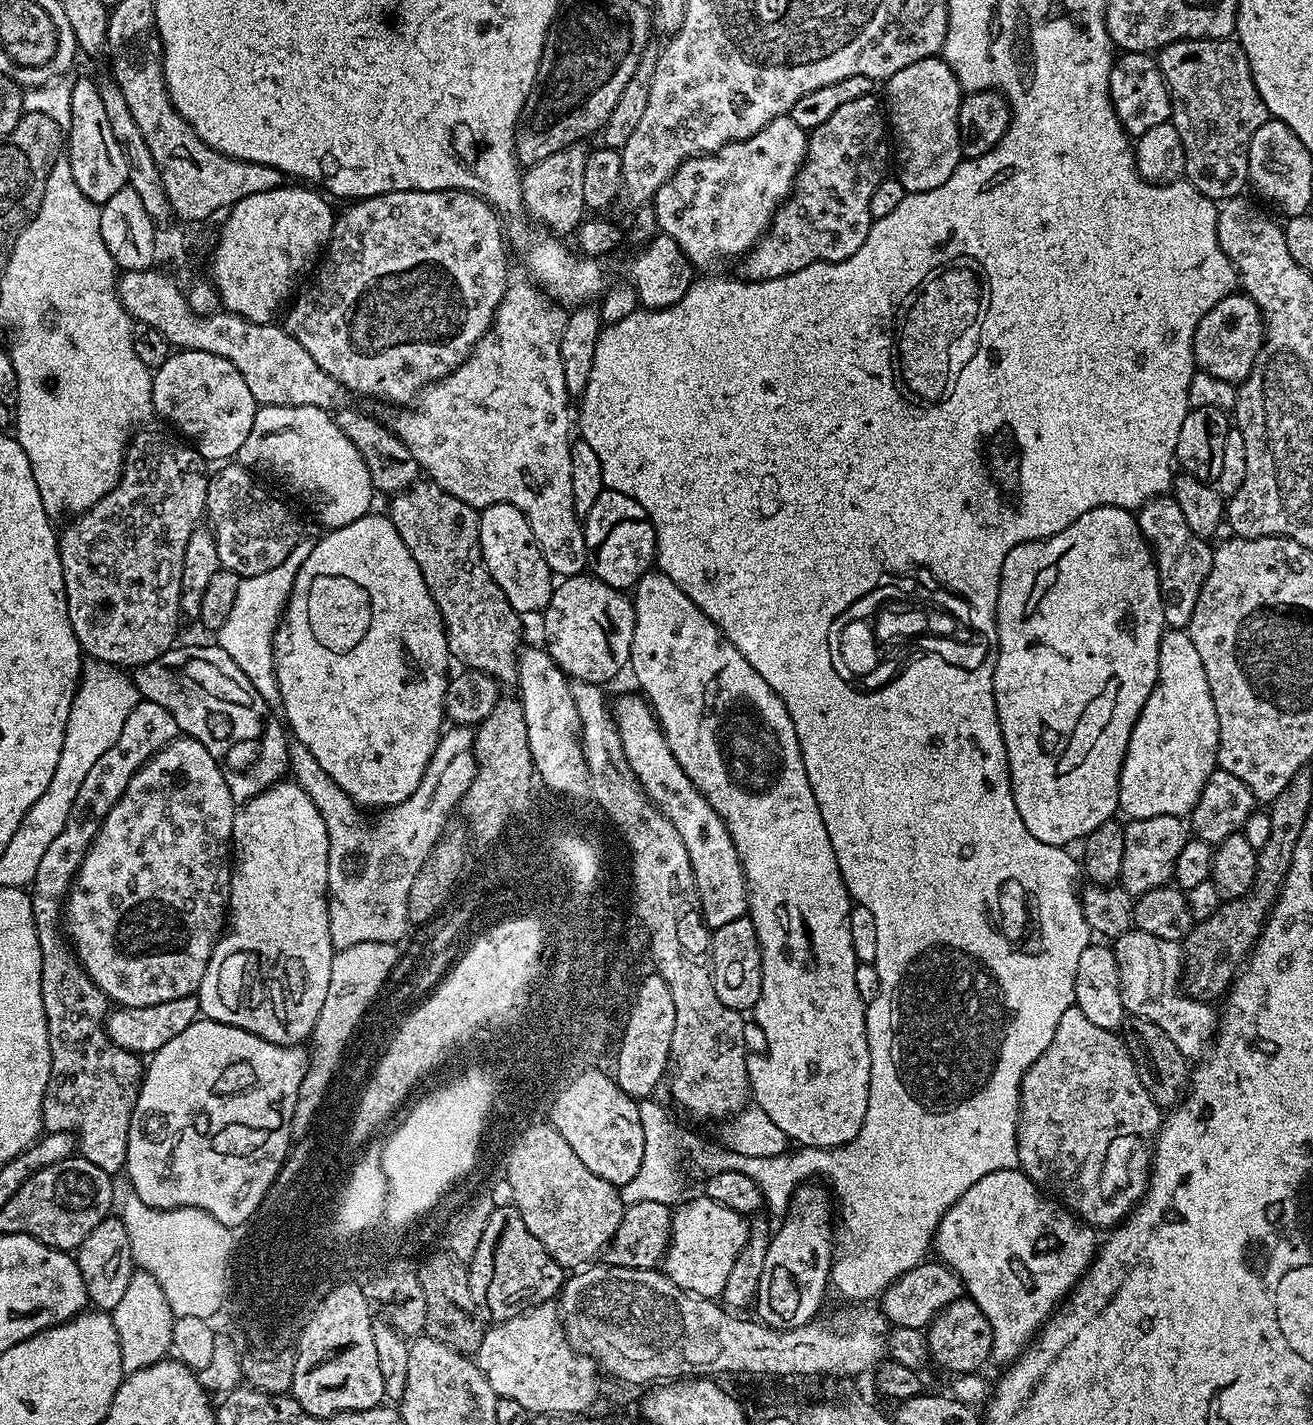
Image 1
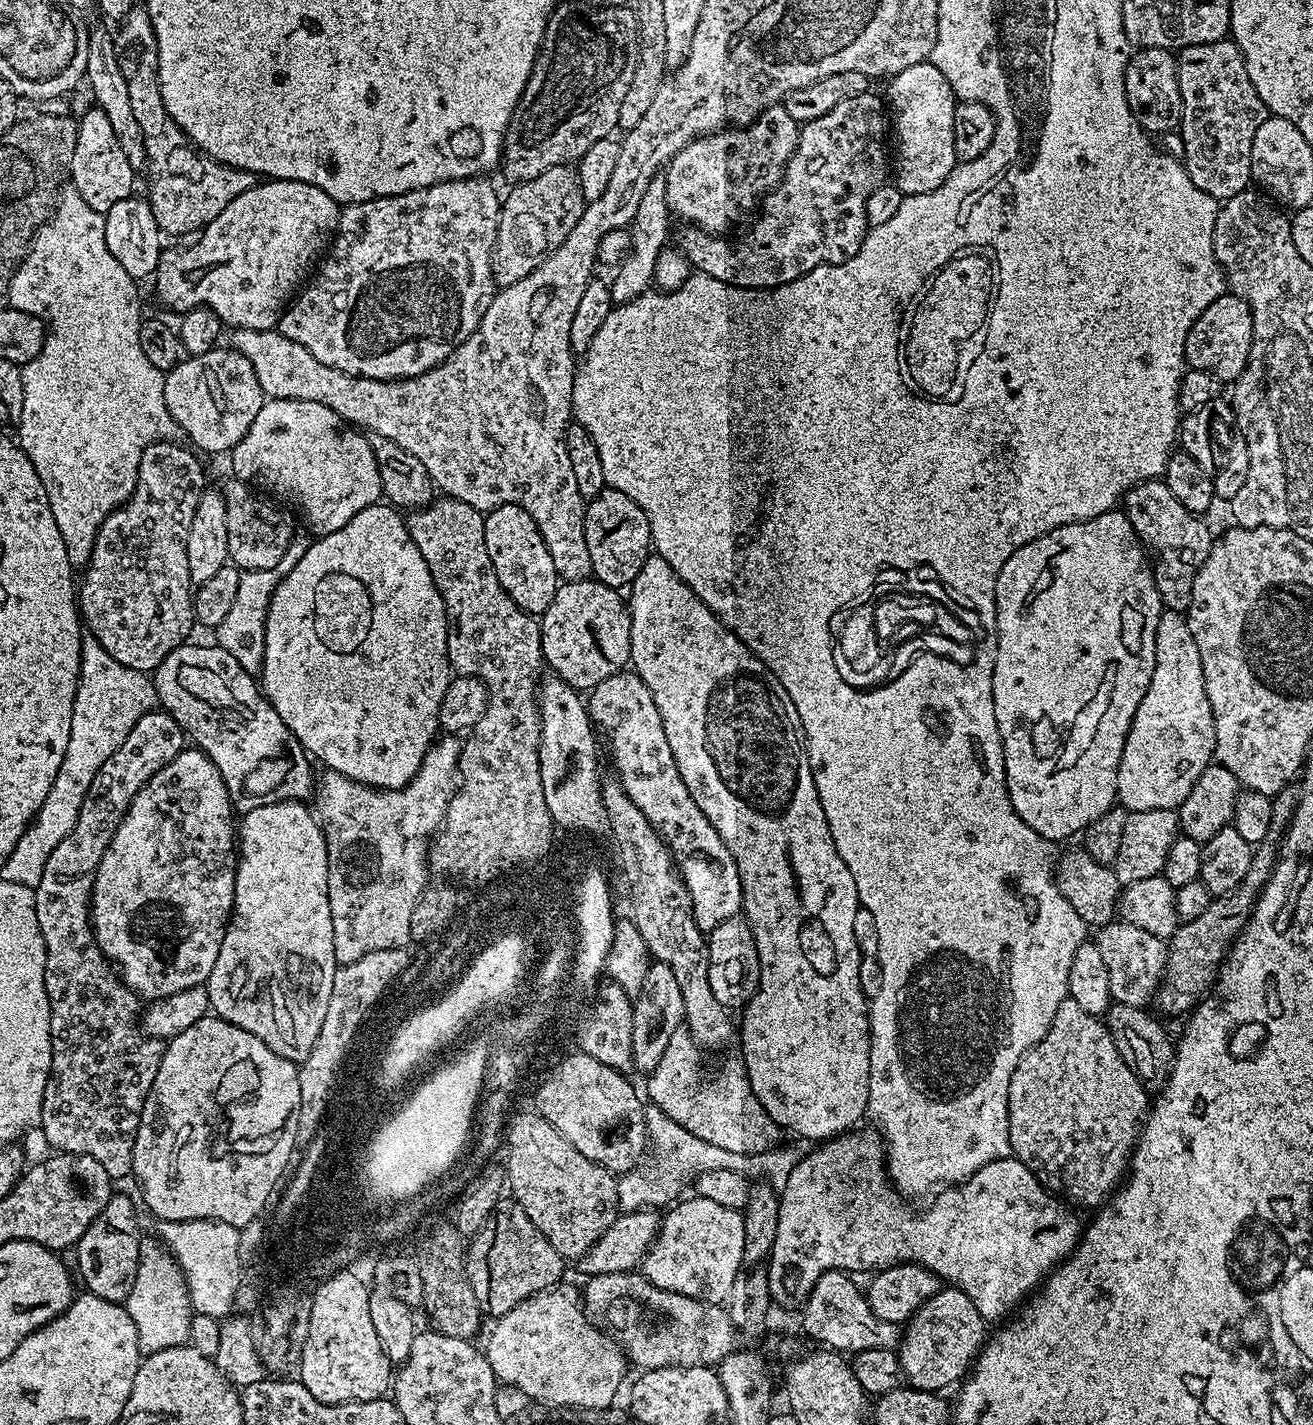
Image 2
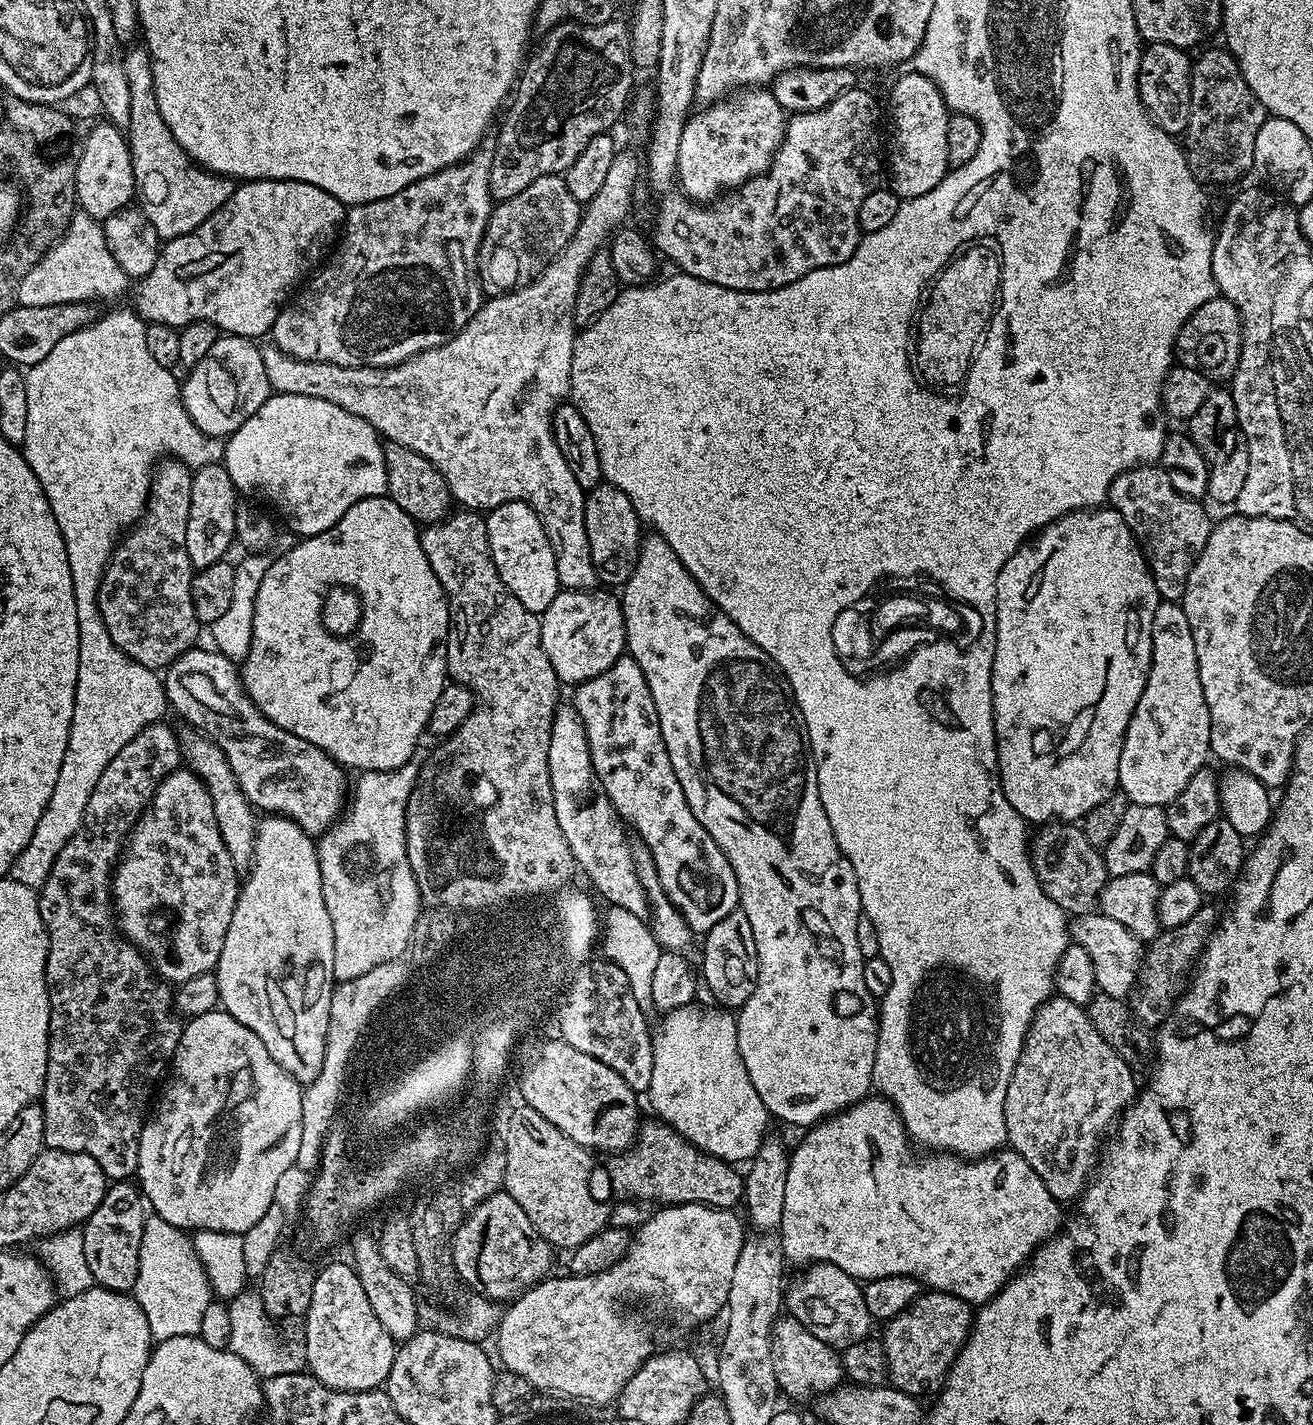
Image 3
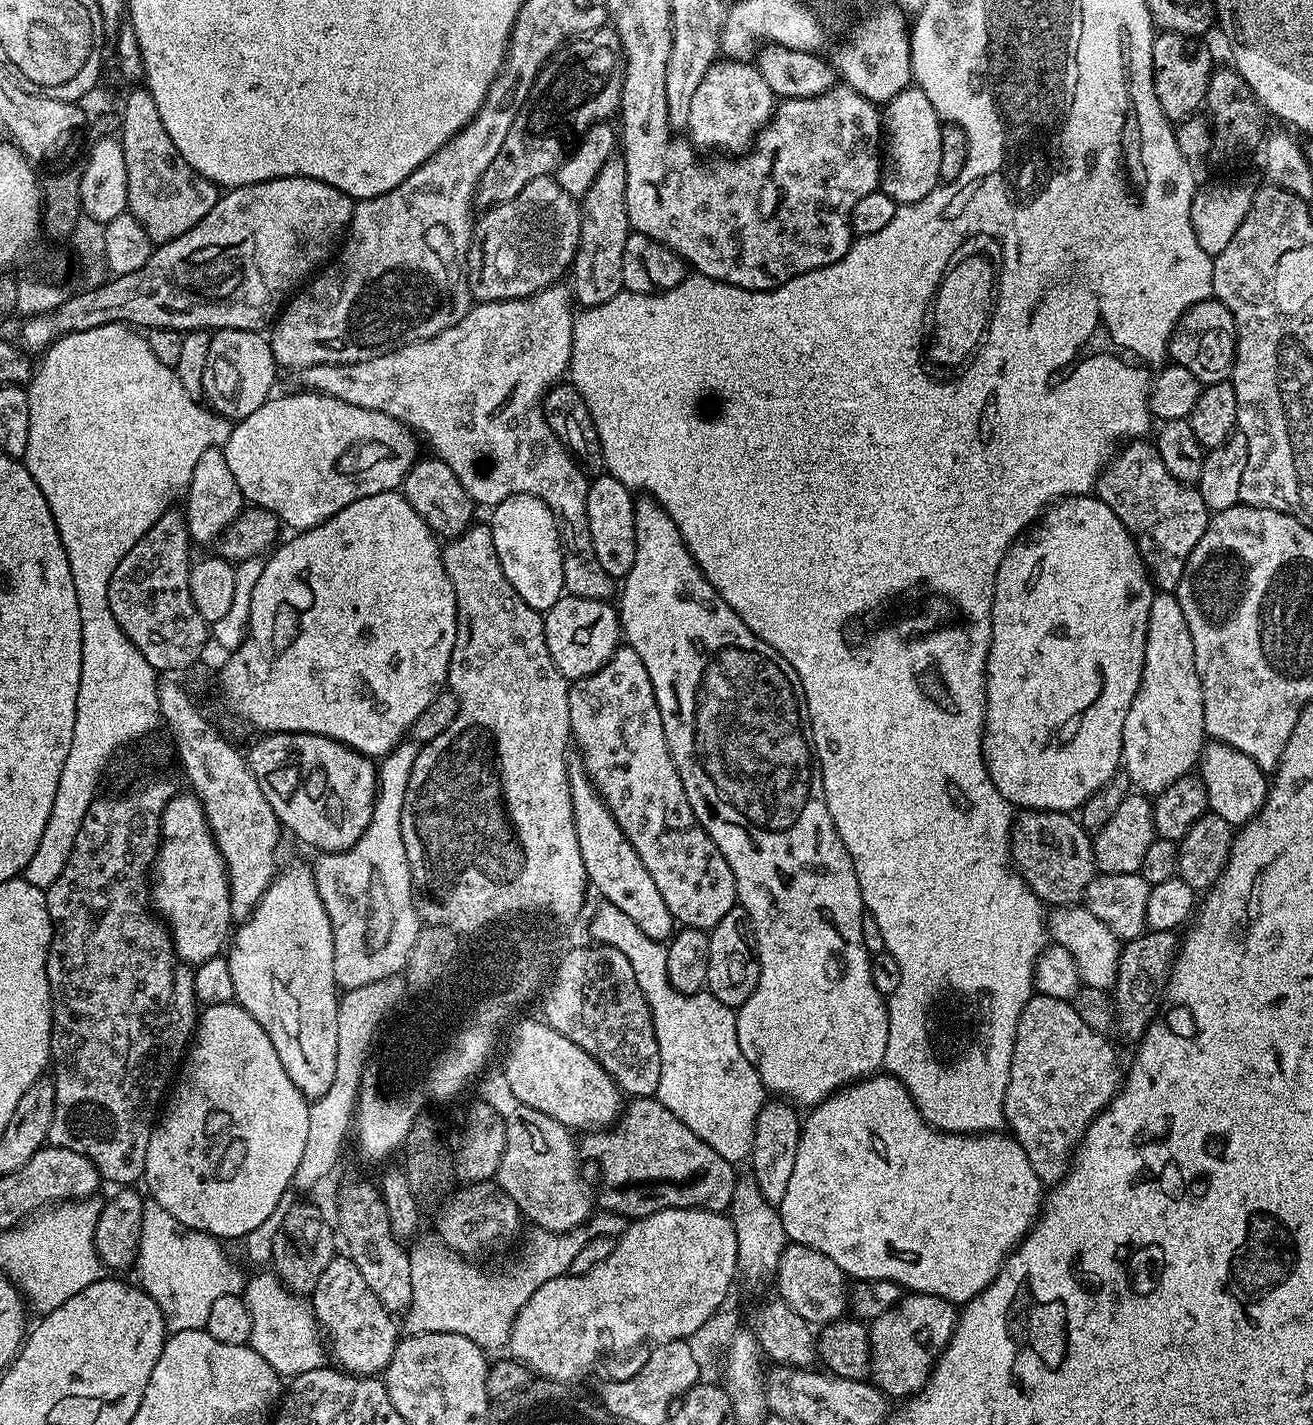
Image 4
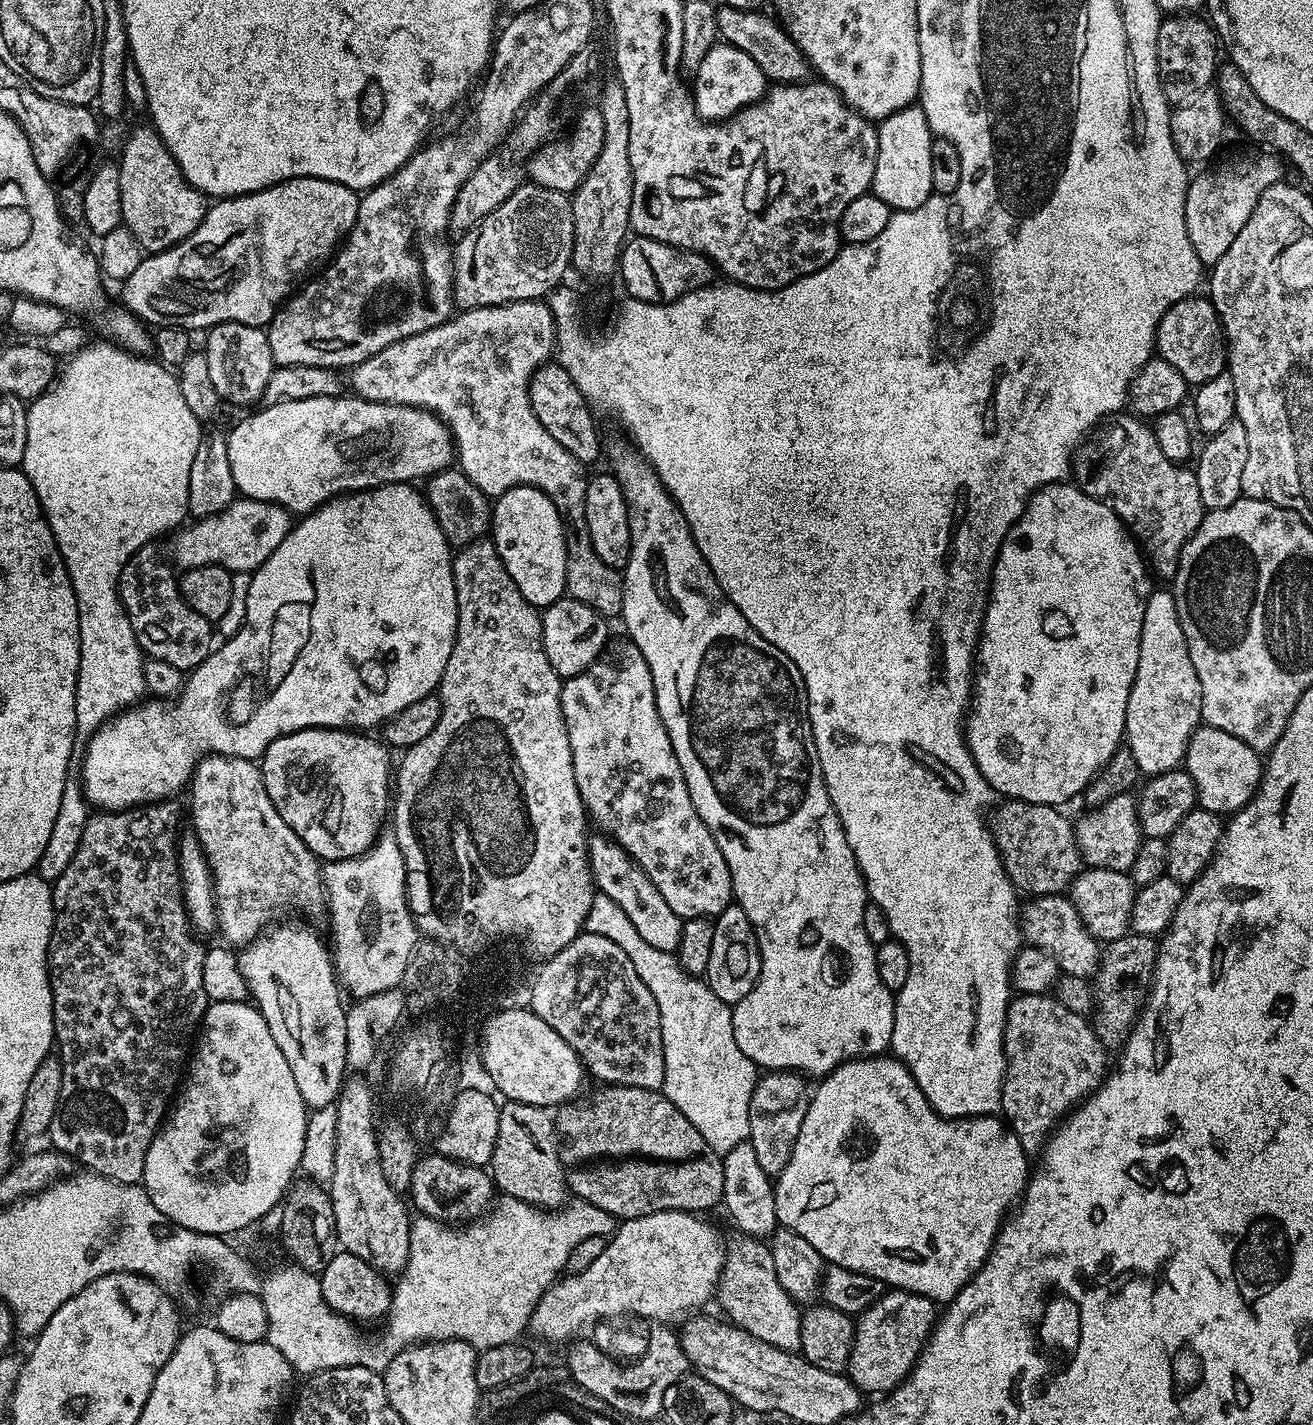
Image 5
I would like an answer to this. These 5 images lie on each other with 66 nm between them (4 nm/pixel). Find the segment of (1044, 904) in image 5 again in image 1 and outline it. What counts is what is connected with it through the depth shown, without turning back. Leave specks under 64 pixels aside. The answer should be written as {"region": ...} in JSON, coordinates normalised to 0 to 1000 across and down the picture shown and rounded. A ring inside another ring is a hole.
{"region":[[[863,653],[849,658],[848,667],[857,711],[881,719],[902,741],[916,742],[926,726],[928,710],[923,708],[922,704],[909,702],[900,695],[902,666],[899,660],[879,658],[879,655]]]}

